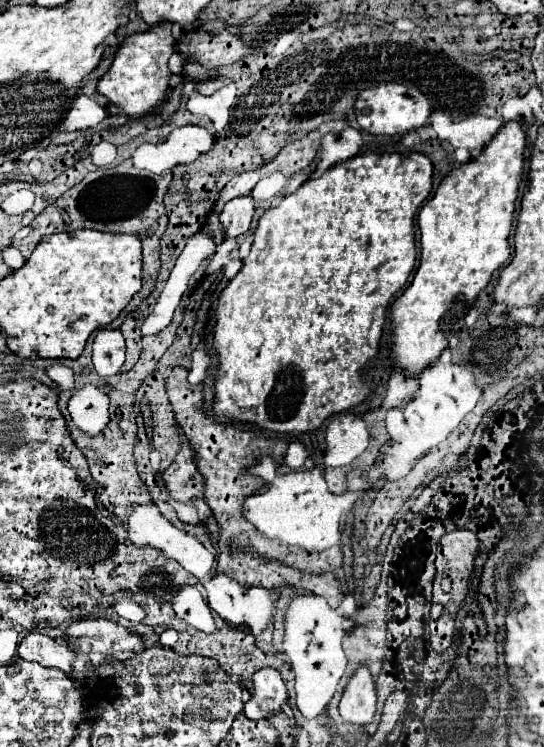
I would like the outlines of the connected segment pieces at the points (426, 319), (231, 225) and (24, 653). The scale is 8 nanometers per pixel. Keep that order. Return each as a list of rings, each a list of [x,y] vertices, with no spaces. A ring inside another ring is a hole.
[[[513,121],[499,129],[491,139],[489,147],[467,165],[453,169],[443,183],[437,187],[435,197],[429,199],[419,211],[419,231],[421,231],[421,263],[413,277],[411,287],[405,289],[401,297],[391,305],[391,367],[405,375],[417,377],[441,353],[449,347],[449,341],[463,329],[465,315],[473,307],[479,291],[489,283],[495,269],[499,269],[511,255],[509,233],[513,227],[515,201],[519,191],[519,181],[523,173],[523,143],[525,133],[519,121]]]
[[[249,195],[229,201],[219,215],[219,221],[225,229],[225,235],[227,237],[239,237],[239,235],[247,233],[253,213],[255,213],[255,203]]]
[[[29,633],[19,643],[17,653],[25,661],[35,661],[43,667],[57,667],[65,673],[69,671],[69,659],[73,659],[69,649],[59,639],[51,639],[41,633]]]

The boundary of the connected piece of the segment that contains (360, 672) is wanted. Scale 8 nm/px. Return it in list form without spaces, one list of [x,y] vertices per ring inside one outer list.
[[[361,665],[351,675],[351,679],[343,691],[343,697],[339,703],[341,717],[347,723],[353,723],[357,727],[365,727],[367,723],[373,721],[375,703],[377,703],[377,695],[375,695],[373,677],[371,677],[369,669]]]

